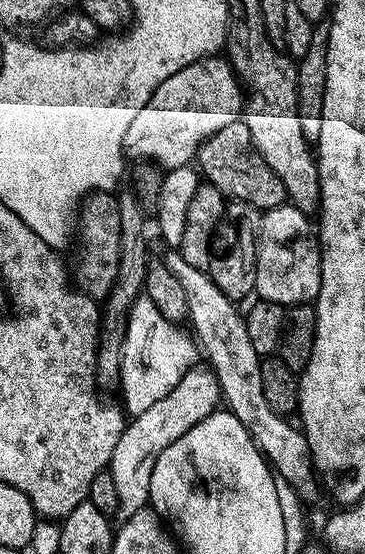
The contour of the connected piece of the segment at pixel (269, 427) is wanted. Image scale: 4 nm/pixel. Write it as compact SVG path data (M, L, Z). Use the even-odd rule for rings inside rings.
M192 280L185 287L189 304L187 317L193 320L192 332L203 350L204 360L205 357L209 360L209 365L217 376L215 385L219 393L225 396L225 401L229 404L226 405L228 410L241 420L257 448L265 454L273 473L281 473L283 467L290 466L292 452L309 453L305 434L300 428L293 426L292 429L282 414L273 413L271 407L267 407L267 399L263 399L261 361L255 347L251 347L251 335L247 335L244 316L217 317L219 294L212 284L203 284L200 280Z

